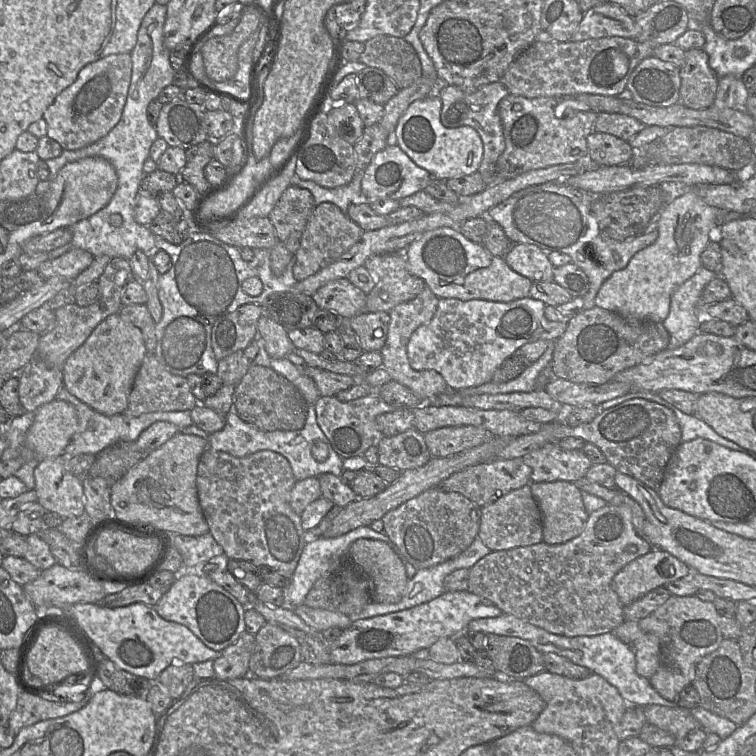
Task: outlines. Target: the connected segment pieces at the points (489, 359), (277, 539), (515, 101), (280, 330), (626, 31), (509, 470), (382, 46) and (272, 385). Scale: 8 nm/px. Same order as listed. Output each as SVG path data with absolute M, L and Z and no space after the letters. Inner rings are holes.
M530 297L511 302L440 298L432 319L419 326L410 337L407 347L409 364L415 370L437 371L446 381L448 390L460 390L490 382L495 370L521 346L539 339L556 341L565 333L567 320L547 320L544 316L545 306L542 301Z
M207 448L197 467L196 487L200 506L210 533L229 559L266 565L291 578L306 544L300 515L290 506L291 490L297 482L289 461L281 454L261 450L245 457Z
M509 94L498 105L505 150L497 163L497 181L547 167L575 163L587 156L587 137L594 131L597 114L592 110L573 110L557 118L556 108L563 97L526 98Z
M264 314L258 320L257 329L259 341L272 358L285 358L287 354L296 348L288 337L288 331Z
M608 1L583 14L579 27L571 40L583 41L616 36L636 39L638 34L639 27L635 18L618 5Z
M522 458L493 459L489 462L469 466L443 480L437 487L455 491L470 499L477 506L487 505L508 492L531 482L531 468Z
M379 35L368 40L359 62L382 70L398 90L411 86L422 77L420 59L403 38Z
M251 364L235 386L233 409L246 423L263 431L301 430L304 428L311 403L286 377L270 367Z

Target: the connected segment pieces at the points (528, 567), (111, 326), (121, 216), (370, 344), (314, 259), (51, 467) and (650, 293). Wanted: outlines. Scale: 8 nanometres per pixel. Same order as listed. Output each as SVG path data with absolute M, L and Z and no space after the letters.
M607 503L602 508L590 513L582 532L578 536L565 543L547 544L542 541L530 546L522 546L508 550L491 551L469 569L468 591L491 601L502 611L502 613L516 616L517 618L538 626L553 634L567 637L595 636L611 632L614 628L625 621L623 612L624 606L621 604L616 592L612 588L612 580L616 573L620 571L625 565L634 559L647 554L651 549L651 544L636 532L628 508Z
M119 313L112 314L99 323L85 342L67 358L62 368L63 385L70 394L95 411L107 416L121 414L127 408L134 378L146 353L140 329L124 320Z
M155 3L144 16L138 30L137 42L130 52L132 59L132 75L125 106L119 122L103 138L78 150L64 150L60 156L46 160L49 168L47 180L53 180L58 172L70 162L87 157L102 157L115 169L118 186L111 201L92 216L80 220L70 227L71 241L48 253L48 259L55 259L71 248L81 248L94 257L106 255L110 258L121 257L130 260L132 255L140 250L151 257L155 251L155 235L148 226L140 225L134 217L135 198L141 191L141 183L145 173L144 161L149 157L152 143L159 137L156 127L147 117L149 103L156 99L160 92L171 85L175 71L169 61L169 51L164 46L163 28L167 7Z
M365 311L349 319L363 351L380 351L385 344L390 322L389 313Z
M323 202L316 205L301 234L300 247L294 255L294 278L297 281L302 281L327 267L354 246L364 232L335 204Z
M64 455L41 460L35 470L37 502L63 519L85 513L82 477L65 469Z
M687 189L687 191L678 197L675 197L670 203L668 203L662 213L661 217L658 222L658 238L657 240L649 245L648 247L640 250L637 252L629 261L628 265L620 270L614 272L600 287L597 296L595 298L595 306L618 313L622 317L628 320L636 320L636 321L650 321L650 322L656 322L656 323L662 323L665 318L667 317L670 309L670 303L671 303L671 296L674 293L674 291L682 285L686 280L691 278L701 267L701 254L703 250L705 249L706 245L710 242L710 233L711 231L717 226L720 225L720 212L734 212L734 211L721 211L717 209L716 207L707 205L702 198L698 195L696 192L696 189Z

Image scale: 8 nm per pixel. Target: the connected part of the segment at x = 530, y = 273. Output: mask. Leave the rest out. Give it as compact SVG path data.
M514 244L503 259L512 270L531 282L553 281L554 266L537 246Z

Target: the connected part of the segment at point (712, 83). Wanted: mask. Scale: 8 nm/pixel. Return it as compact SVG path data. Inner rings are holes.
M689 49L685 51L685 62L680 67L679 76L681 104L694 110L707 109L713 106L719 78L709 66L709 57L703 49Z

